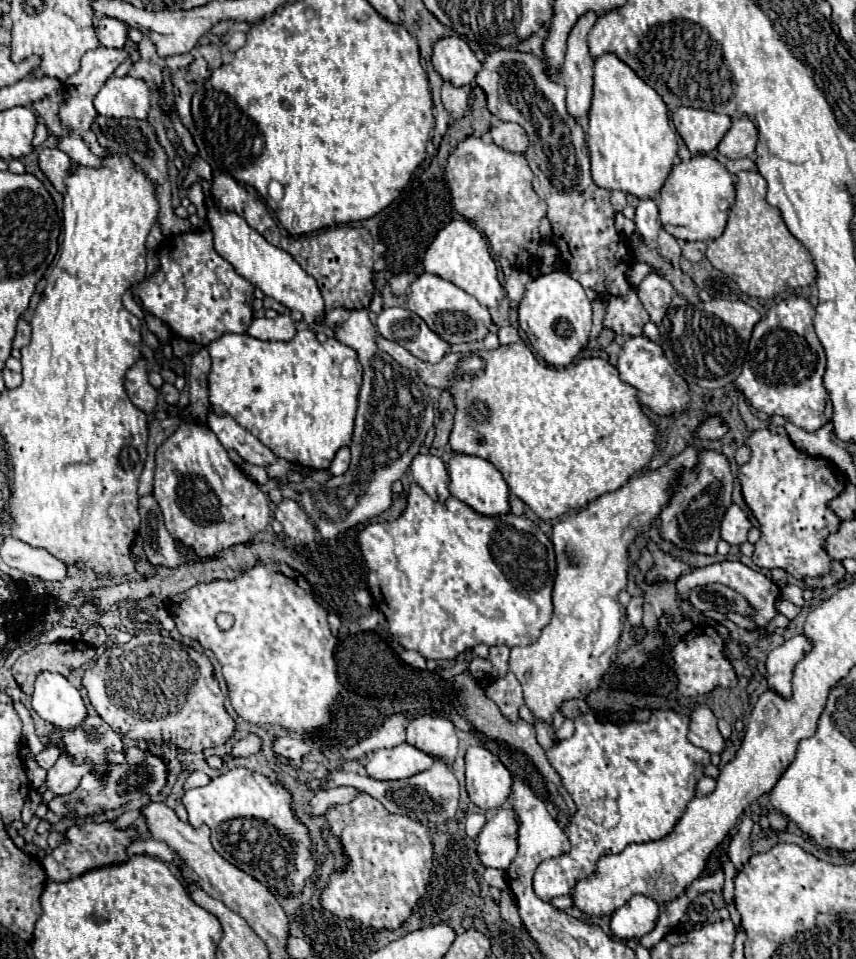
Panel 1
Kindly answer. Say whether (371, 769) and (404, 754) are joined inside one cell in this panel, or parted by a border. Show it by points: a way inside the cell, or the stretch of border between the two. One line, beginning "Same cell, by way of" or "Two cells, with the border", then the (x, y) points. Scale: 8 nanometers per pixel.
Same cell, by way of (386, 764)

